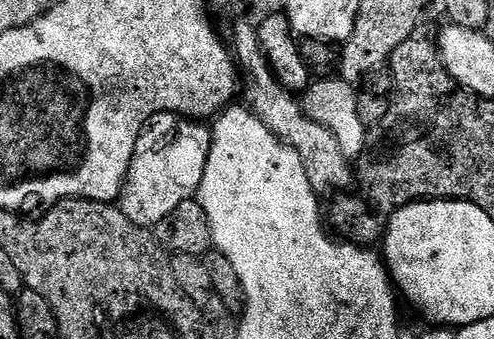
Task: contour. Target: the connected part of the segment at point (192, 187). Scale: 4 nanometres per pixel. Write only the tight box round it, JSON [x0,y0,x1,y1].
[119,114,212,228]

